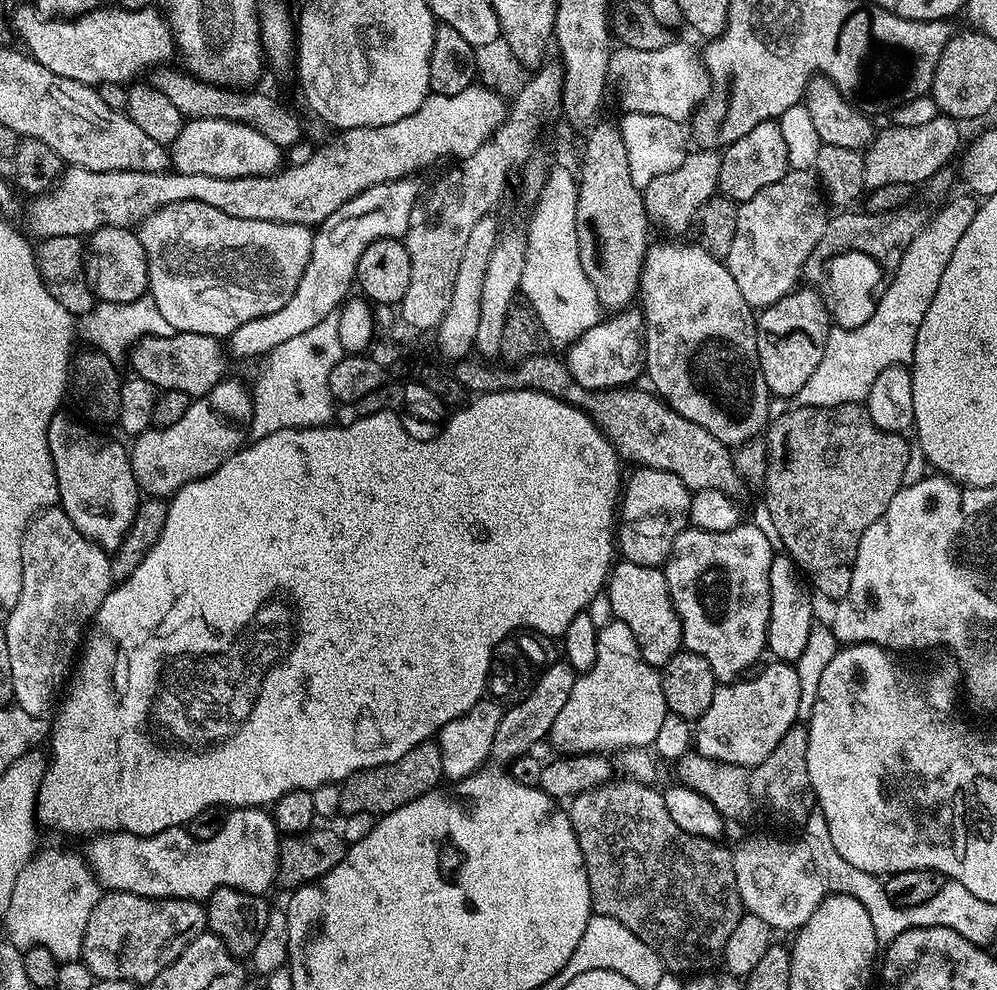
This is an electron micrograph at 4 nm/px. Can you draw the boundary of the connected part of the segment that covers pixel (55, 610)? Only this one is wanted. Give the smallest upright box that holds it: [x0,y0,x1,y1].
[2,506,114,716]

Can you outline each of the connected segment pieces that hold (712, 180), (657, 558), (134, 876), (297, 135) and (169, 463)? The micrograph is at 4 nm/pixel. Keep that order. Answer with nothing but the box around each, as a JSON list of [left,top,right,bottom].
[[642,150,721,228],[618,466,692,568],[82,807,282,902],[150,66,304,150],[131,378,253,498]]

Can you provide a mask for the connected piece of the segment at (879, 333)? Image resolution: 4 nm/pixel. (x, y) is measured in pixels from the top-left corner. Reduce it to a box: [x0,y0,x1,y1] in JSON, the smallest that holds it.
[798,195,978,408]

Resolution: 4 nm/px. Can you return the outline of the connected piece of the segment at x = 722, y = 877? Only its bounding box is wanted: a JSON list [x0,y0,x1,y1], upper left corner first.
[566,778,746,974]

